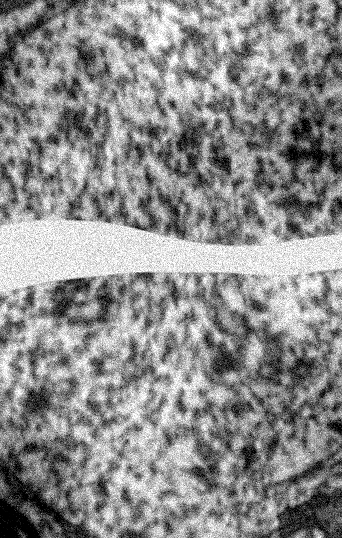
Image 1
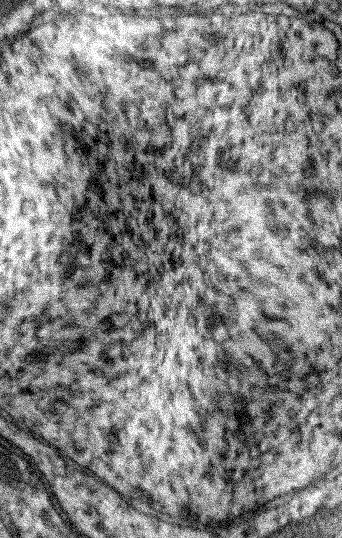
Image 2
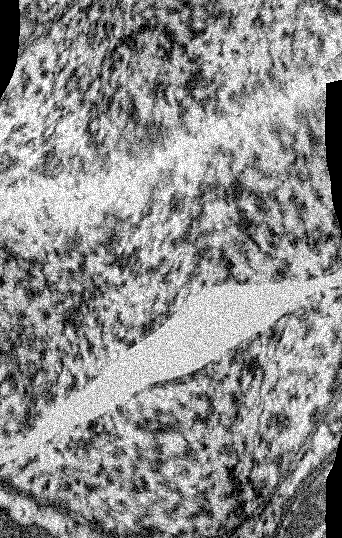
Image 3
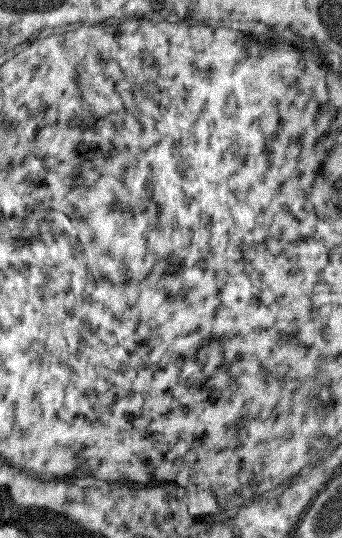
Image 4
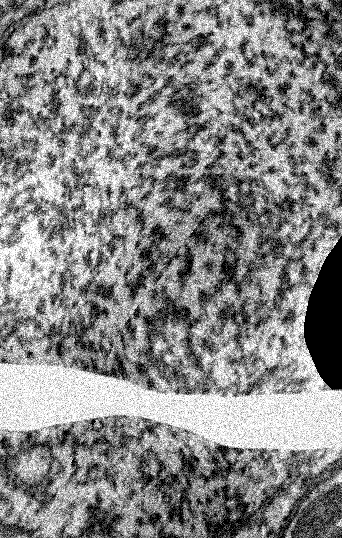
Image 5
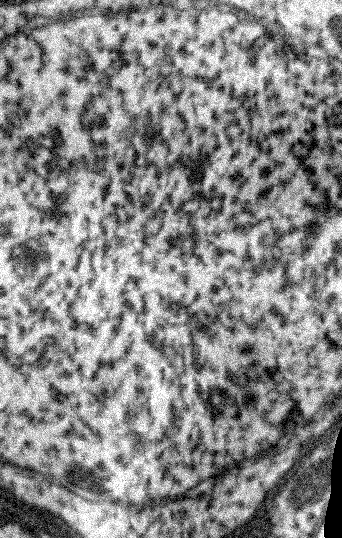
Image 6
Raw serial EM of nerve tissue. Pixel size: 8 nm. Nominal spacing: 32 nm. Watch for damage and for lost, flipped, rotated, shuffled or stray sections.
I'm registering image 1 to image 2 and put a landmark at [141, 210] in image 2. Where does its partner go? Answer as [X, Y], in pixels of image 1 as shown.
[136, 191]

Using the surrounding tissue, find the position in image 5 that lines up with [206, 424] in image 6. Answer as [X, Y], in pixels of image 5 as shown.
[217, 483]

